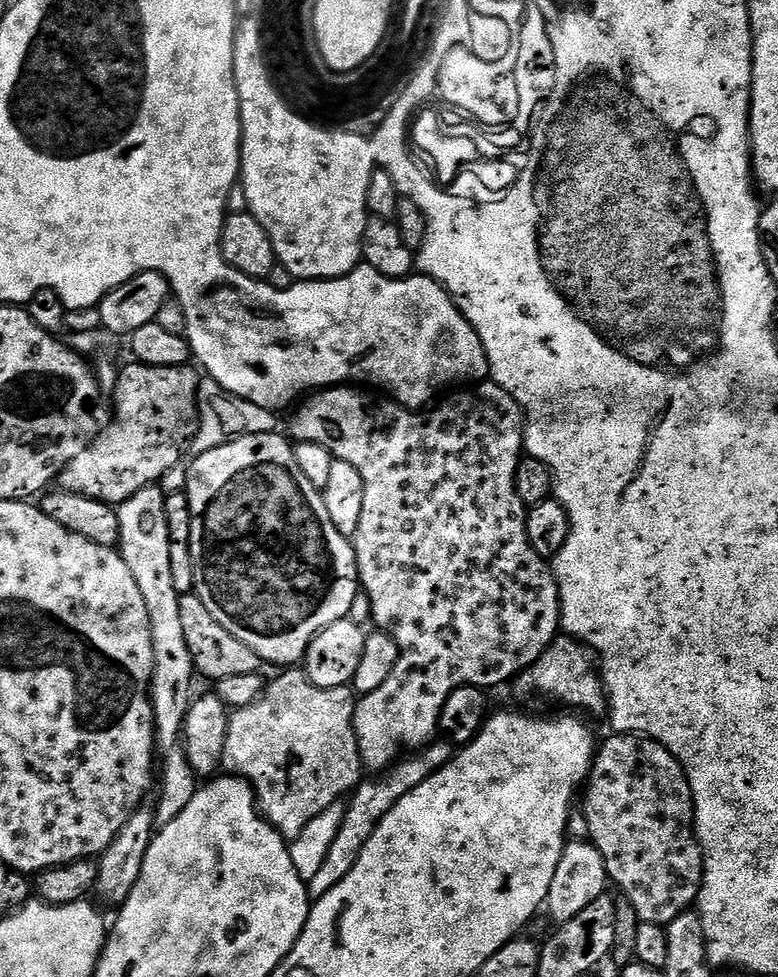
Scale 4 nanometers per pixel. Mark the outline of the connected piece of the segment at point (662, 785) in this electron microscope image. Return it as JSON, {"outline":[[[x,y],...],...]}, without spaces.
{"outline":[[[612,734],[612,737],[605,744],[603,741],[597,747],[596,757],[592,760],[592,769],[588,771],[586,787],[582,792],[582,800],[583,796],[582,811],[586,814],[586,822],[588,823],[588,840],[598,850],[598,854],[602,854],[602,858],[606,862],[609,881],[613,885],[617,884],[624,891],[621,892],[623,899],[633,903],[634,910],[638,910],[638,918],[642,924],[654,922],[666,926],[670,922],[674,922],[674,918],[678,918],[678,914],[689,911],[699,901],[700,887],[704,881],[704,851],[700,849],[700,841],[697,840],[694,831],[696,811],[692,801],[692,791],[682,766],[676,761],[674,754],[670,754],[670,750],[666,750],[666,746],[654,742],[649,736]]]}

